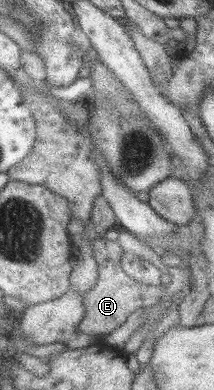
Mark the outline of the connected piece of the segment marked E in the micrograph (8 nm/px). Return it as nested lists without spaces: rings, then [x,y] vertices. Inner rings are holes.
[[[96,238],[92,242],[93,256],[98,264],[99,277],[95,286],[84,295],[85,316],[78,324],[78,330],[94,336],[107,335],[120,327],[132,312],[156,305],[161,296],[170,292],[170,287],[155,287],[141,284],[129,276],[120,265],[124,254],[119,241]]]

